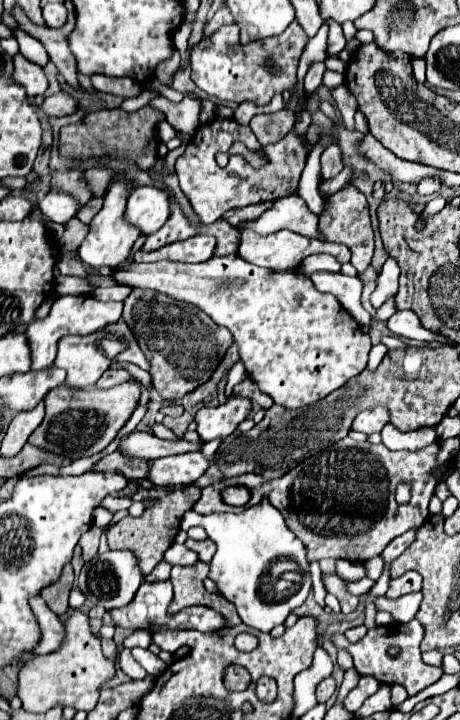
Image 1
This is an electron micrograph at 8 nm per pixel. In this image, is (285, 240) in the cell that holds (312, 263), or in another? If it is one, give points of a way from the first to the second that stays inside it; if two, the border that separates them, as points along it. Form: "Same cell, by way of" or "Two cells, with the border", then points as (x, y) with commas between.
Two cells, with the border (298, 270), (298, 268), (301, 266), (302, 261), (305, 258), (314, 254), (332, 255), (333, 257), (336, 257), (342, 264)

